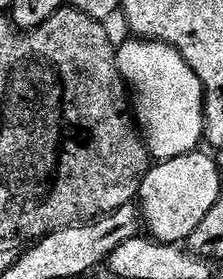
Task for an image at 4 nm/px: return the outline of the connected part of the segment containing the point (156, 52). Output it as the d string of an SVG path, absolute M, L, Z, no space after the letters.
M128 38L124 45L121 43L117 47L116 61L118 70L130 89L134 101L134 119L148 146L151 159L159 162L197 151L204 140L204 87L180 51L158 40Z

